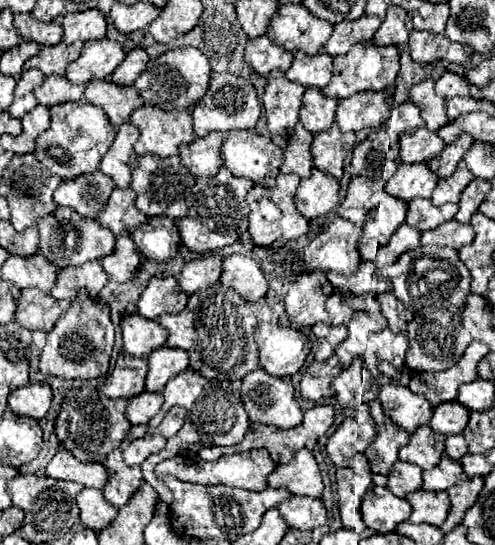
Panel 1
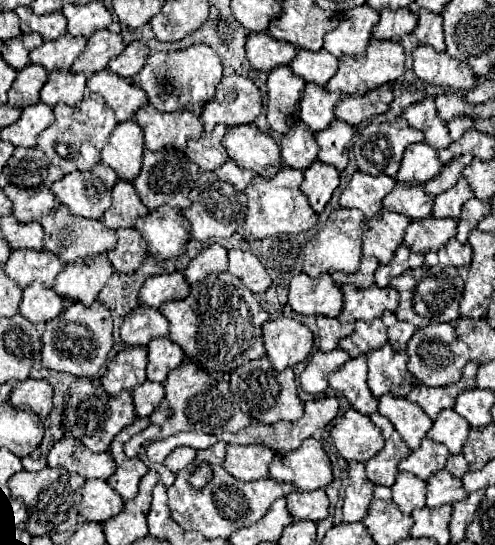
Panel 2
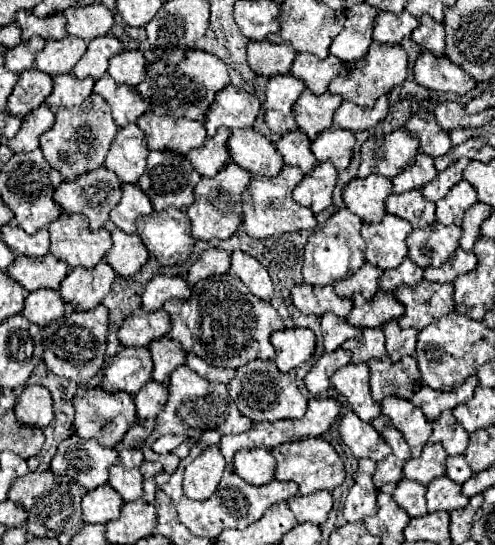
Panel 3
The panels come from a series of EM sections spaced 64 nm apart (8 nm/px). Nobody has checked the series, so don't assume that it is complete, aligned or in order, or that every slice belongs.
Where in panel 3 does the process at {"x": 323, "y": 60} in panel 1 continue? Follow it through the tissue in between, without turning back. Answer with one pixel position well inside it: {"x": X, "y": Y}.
{"x": 317, "y": 74}

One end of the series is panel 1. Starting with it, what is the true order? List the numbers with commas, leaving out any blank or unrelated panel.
1, 2, 3

